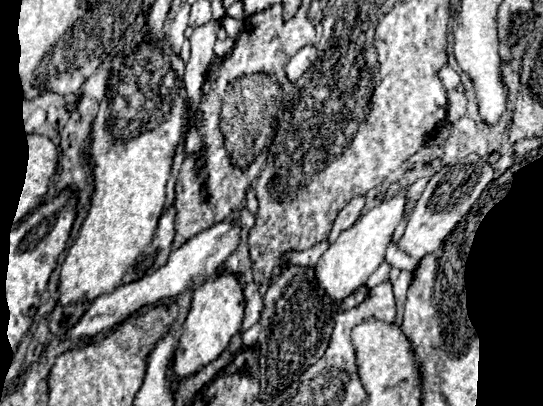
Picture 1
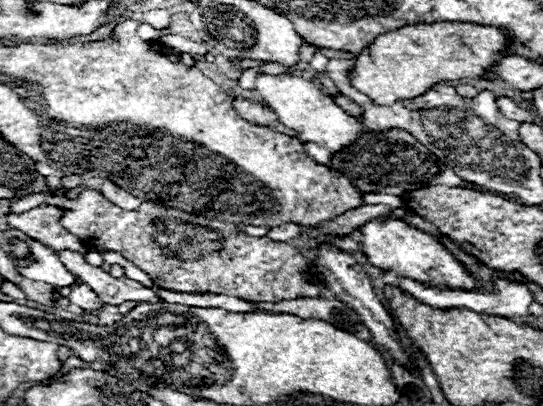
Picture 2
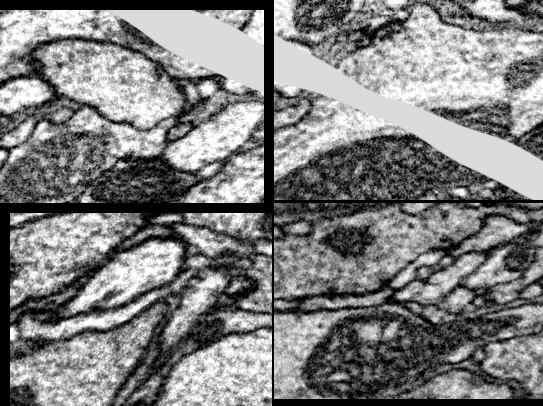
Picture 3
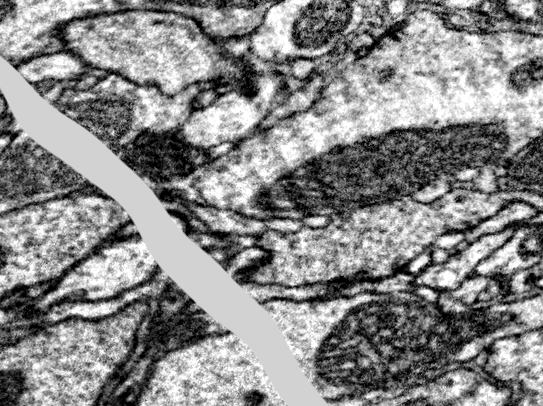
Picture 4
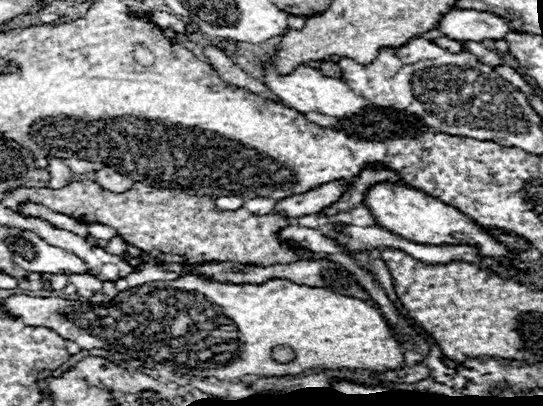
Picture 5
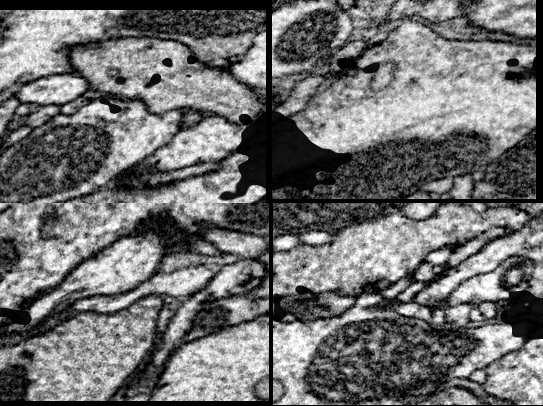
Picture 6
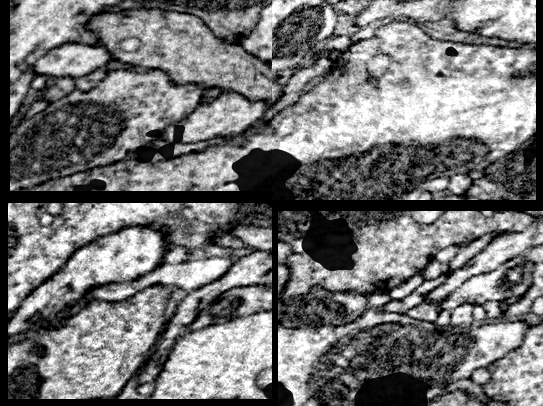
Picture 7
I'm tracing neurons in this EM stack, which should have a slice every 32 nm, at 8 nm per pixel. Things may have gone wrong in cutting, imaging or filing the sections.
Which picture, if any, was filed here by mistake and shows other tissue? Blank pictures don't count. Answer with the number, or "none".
none

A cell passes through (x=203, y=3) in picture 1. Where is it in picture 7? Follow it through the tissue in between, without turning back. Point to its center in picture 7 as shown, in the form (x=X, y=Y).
(x=463, y=316)

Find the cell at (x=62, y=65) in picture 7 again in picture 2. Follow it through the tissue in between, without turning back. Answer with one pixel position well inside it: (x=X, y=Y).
(x=526, y=74)

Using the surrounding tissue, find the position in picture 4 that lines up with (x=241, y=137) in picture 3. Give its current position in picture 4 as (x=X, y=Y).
(x=260, y=112)

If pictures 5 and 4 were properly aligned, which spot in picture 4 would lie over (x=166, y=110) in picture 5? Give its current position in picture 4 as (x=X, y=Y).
(x=369, y=130)

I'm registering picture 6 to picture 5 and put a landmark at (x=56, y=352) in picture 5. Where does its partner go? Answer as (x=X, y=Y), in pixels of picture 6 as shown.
(x=495, y=378)

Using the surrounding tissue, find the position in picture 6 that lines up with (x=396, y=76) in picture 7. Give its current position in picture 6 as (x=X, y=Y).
(x=406, y=78)

